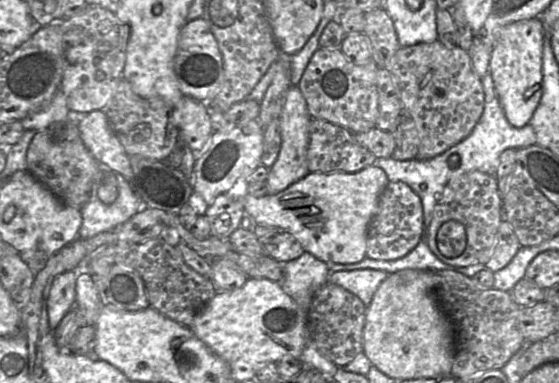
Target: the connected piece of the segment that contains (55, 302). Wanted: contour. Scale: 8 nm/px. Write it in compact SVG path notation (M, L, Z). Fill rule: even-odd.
M67 270L54 277L48 298L49 327L54 331L65 314L75 305L76 278L79 270Z

